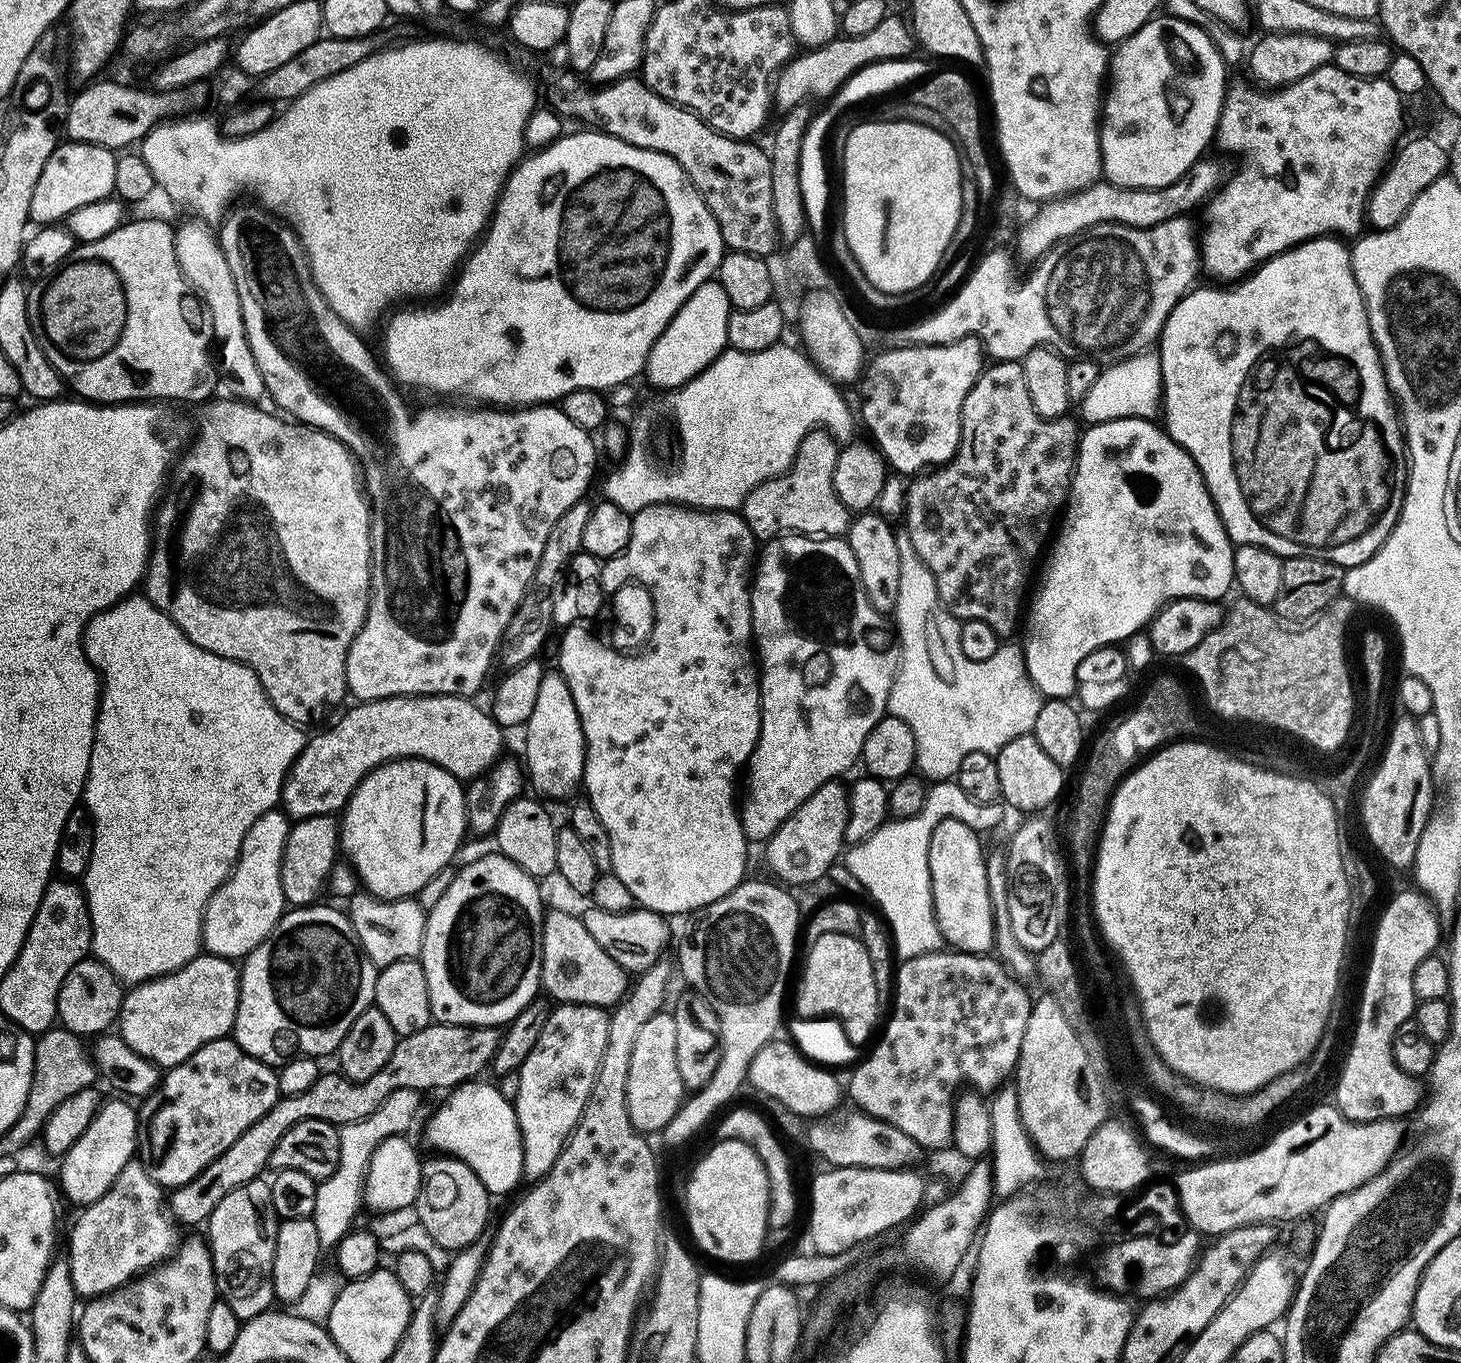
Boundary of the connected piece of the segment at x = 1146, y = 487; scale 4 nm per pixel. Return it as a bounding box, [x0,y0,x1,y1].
[1022,420,1236,701]

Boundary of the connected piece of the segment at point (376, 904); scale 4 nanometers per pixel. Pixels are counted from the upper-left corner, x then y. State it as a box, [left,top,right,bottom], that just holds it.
[347,894,428,969]

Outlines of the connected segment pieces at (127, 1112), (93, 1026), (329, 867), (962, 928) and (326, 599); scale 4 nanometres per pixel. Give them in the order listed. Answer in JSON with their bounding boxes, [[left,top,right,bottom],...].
[[62,1098,140,1206],[58,958,125,1038],[282,816,342,909],[930,818,996,956],[146,399,372,726]]

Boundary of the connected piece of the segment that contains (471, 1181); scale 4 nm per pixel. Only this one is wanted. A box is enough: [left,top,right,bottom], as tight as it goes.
[414,1158,492,1254]

